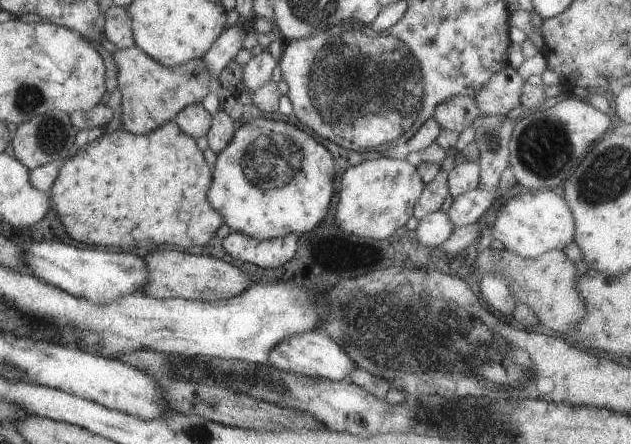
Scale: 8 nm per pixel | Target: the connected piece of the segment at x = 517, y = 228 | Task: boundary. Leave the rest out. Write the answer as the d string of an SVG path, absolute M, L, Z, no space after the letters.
M553 188L544 190L524 189L509 199L497 211L494 224L489 233L499 239L509 251L526 258L536 258L547 250L560 249L574 241L574 217L566 199Z

